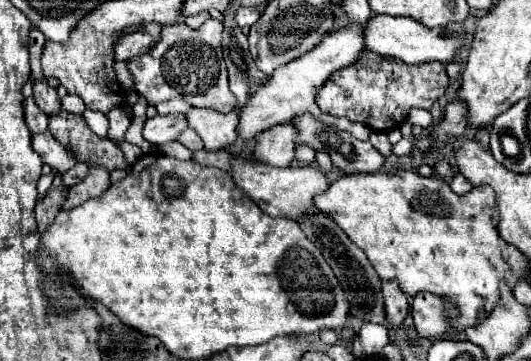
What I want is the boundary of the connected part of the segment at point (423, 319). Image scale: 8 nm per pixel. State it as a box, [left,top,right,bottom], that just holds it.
[410,293,448,339]

